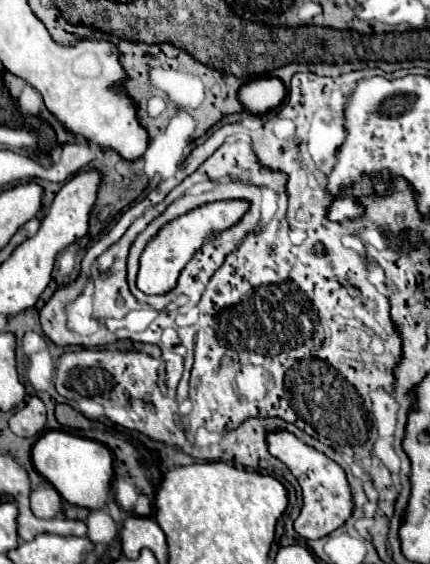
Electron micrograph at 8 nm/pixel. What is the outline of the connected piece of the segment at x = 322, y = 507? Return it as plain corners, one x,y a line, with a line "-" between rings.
285,429
267,431
267,447
273,457
277,457
281,463
289,467
289,471
295,475
295,479
303,489
305,505
295,521
295,531
305,539
321,539
339,529
341,525
345,525
345,521
351,517
353,511
353,499
343,467
331,461
325,453
317,451
315,447
305,445

